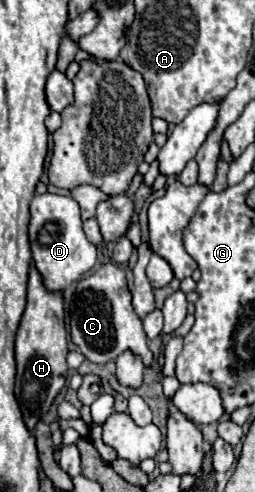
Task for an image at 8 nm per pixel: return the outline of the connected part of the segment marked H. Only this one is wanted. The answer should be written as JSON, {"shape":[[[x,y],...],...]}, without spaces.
{"shape":[[[30,264],[28,274],[28,304],[20,320],[16,336],[16,398],[20,402],[26,426],[32,430],[36,422],[48,412],[56,394],[64,388],[66,382],[66,324],[64,324],[64,298],[62,292],[48,292],[44,288],[44,278],[36,272],[36,266]]]}

